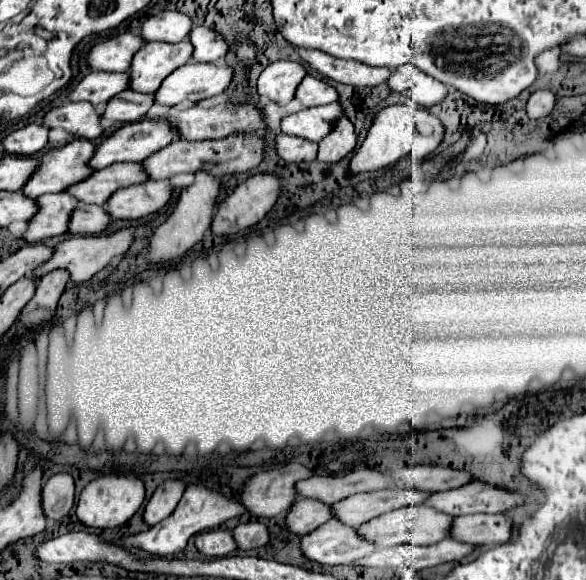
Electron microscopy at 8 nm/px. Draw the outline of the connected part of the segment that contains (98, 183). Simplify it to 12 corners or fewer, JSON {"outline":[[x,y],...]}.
{"outline":[[119,162],[67,188],[83,204],[105,206],[119,188],[145,184],[139,162]]}

